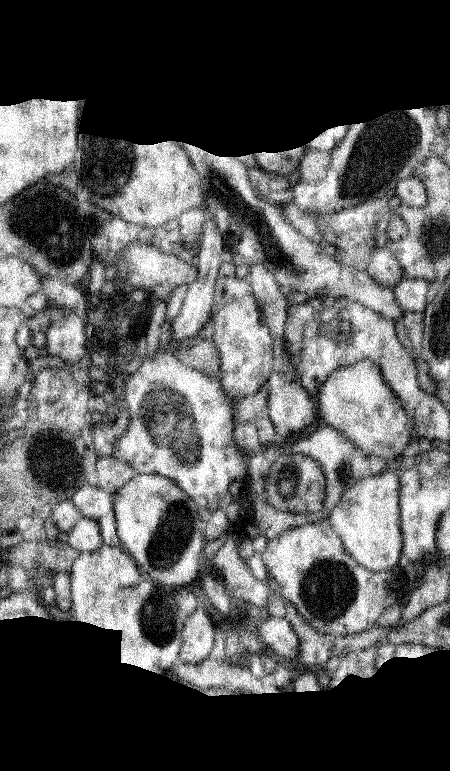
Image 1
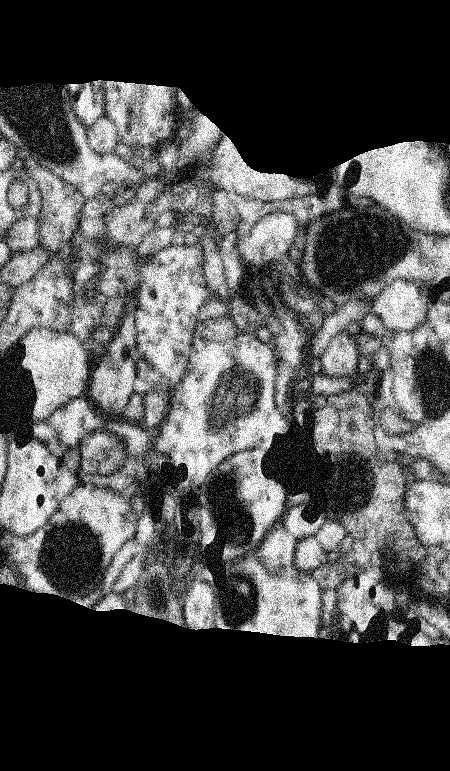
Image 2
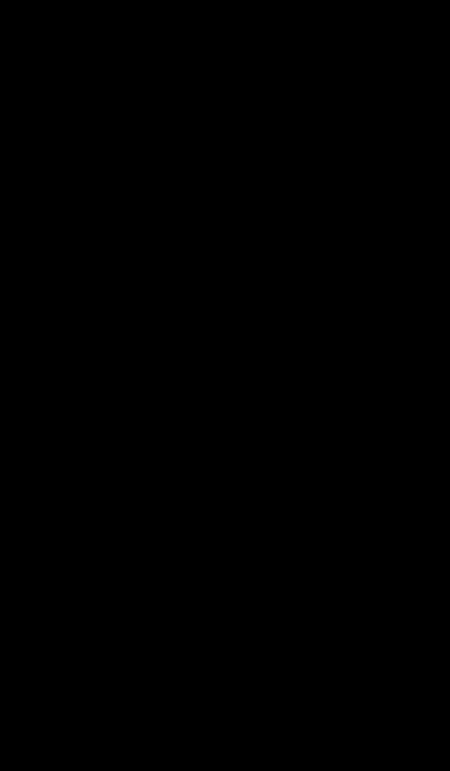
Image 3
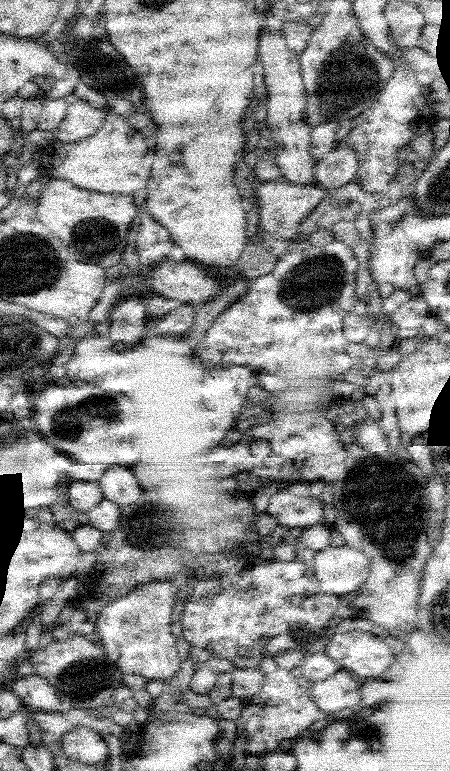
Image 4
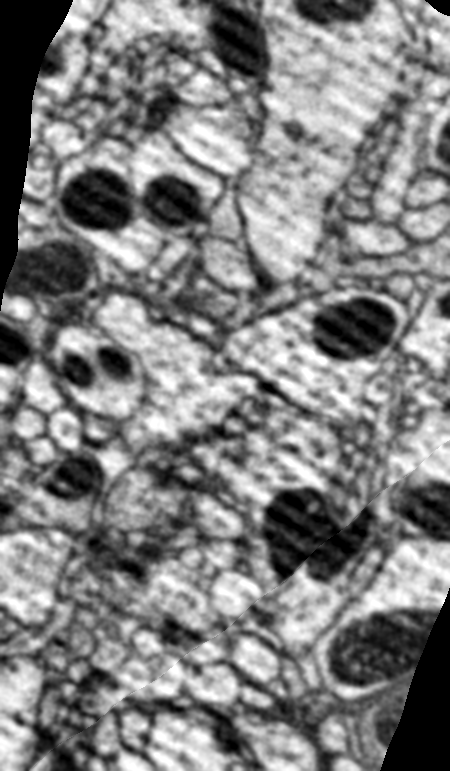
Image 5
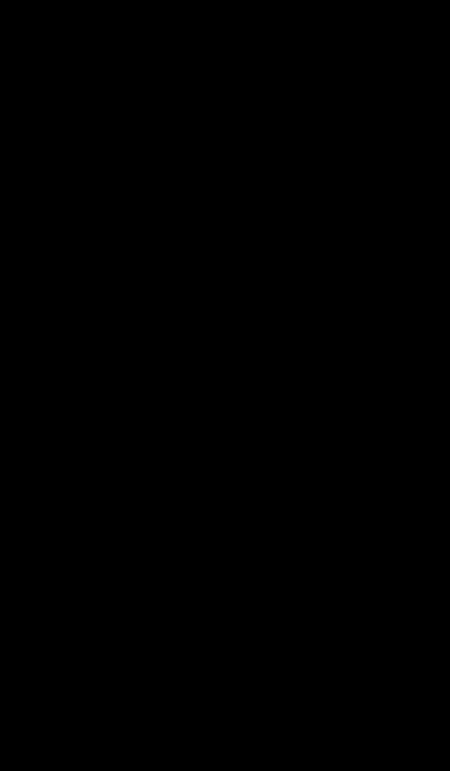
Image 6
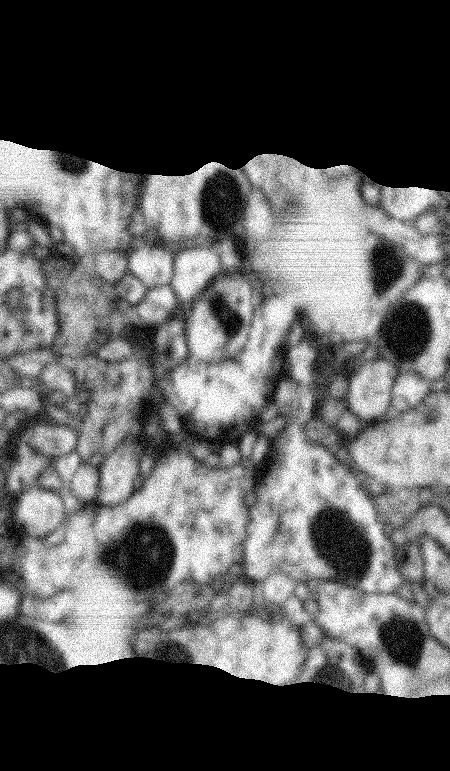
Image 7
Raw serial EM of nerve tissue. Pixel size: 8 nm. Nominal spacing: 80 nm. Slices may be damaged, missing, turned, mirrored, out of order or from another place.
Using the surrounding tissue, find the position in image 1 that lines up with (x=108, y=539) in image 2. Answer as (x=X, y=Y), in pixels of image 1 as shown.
(x=290, y=569)

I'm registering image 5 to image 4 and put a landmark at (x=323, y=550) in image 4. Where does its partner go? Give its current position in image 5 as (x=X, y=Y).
(x=226, y=566)

